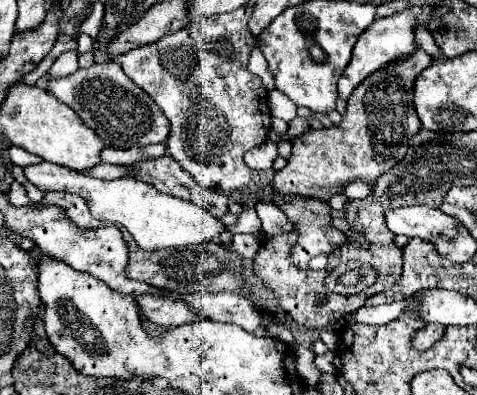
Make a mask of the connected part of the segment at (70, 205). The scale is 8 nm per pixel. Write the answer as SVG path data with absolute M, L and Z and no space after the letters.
M47 192L43 202L39 206L49 206L49 204L55 204L55 206L61 206L67 216L79 224L81 228L99 228L105 225L105 223L95 220L87 208L87 202L77 196L77 194L65 194L65 192Z

